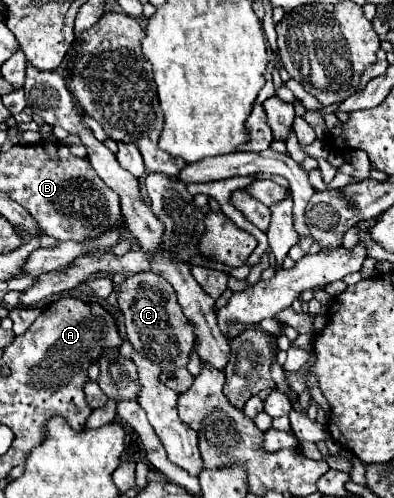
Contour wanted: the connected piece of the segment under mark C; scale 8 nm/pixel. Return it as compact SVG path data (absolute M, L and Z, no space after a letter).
M138 273L134 277L128 277L118 289L118 307L124 313L126 335L128 335L128 341L132 343L134 351L140 351L146 359L154 361L156 365L160 365L164 369L188 365L188 355L190 355L192 343L194 343L194 325L190 325L190 321L186 321L186 315L182 313L182 307L176 301L174 287L164 277L158 277L156 273Z

